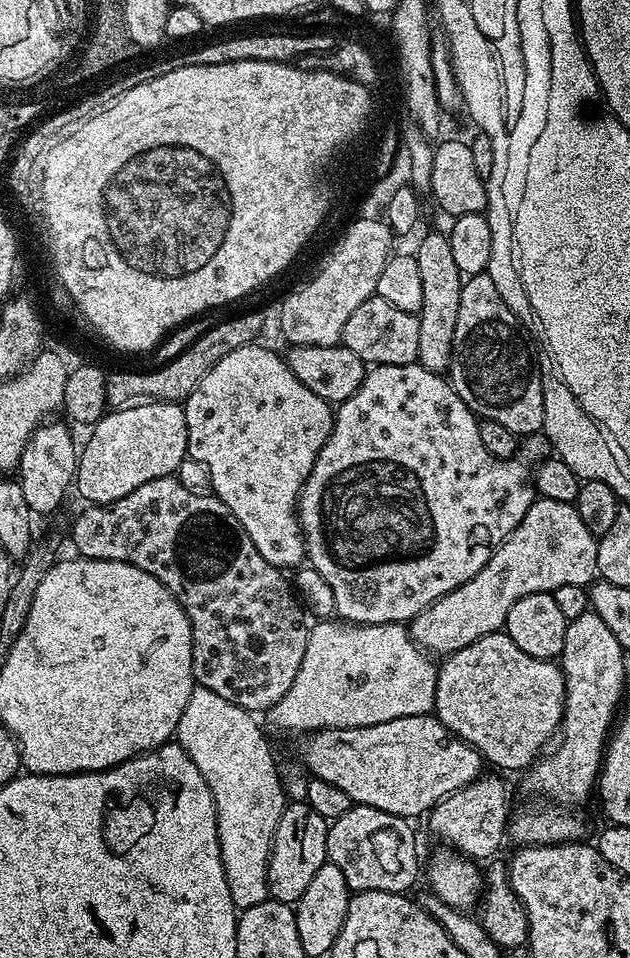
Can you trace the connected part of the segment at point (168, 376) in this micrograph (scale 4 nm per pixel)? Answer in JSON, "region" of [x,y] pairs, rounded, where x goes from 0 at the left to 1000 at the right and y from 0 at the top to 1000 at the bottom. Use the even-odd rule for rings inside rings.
{"region":[[[387,326],[383,330],[368,330],[338,342],[330,342],[300,363],[292,363],[268,380],[248,384],[243,388],[171,388],[168,399],[168,415],[173,427],[200,426],[205,422],[217,420],[240,420],[257,418],[262,422],[286,422],[297,418],[298,412],[311,406],[314,399],[333,390],[333,386],[365,365],[378,365],[378,361],[390,361],[402,358],[414,350],[417,344],[421,327]]]}

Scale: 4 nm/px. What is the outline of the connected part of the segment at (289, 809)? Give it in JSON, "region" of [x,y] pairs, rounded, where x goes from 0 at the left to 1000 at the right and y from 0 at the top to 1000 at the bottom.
{"region":[[[463,837],[451,844],[446,857],[435,868],[432,888],[425,900],[425,934],[433,939],[468,946],[486,933],[486,925],[498,918],[498,912],[511,908],[521,897],[517,875],[522,857],[505,850],[487,837]]]}

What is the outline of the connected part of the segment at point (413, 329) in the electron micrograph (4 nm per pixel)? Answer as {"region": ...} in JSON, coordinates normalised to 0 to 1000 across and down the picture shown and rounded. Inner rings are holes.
{"region":[[[590,308],[581,311],[551,333],[541,349],[543,361],[568,370],[568,374],[584,382],[657,380],[663,377],[665,335],[662,327],[632,324],[632,319],[619,319],[613,311]]]}

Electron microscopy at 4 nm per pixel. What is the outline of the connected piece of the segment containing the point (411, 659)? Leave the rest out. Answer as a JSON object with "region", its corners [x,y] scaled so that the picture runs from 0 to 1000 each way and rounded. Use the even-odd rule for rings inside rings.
{"region":[[[533,645],[510,646],[489,657],[486,683],[479,683],[479,695],[473,695],[473,708],[454,720],[451,728],[432,736],[422,751],[444,764],[476,764],[487,766],[506,764],[511,760],[573,760],[575,758],[600,758],[600,754],[625,754],[625,749],[651,749],[652,747],[681,746],[692,738],[692,703],[694,694],[684,693],[681,682],[654,667],[649,657],[641,651],[579,651],[576,653],[557,649],[541,649]]]}

